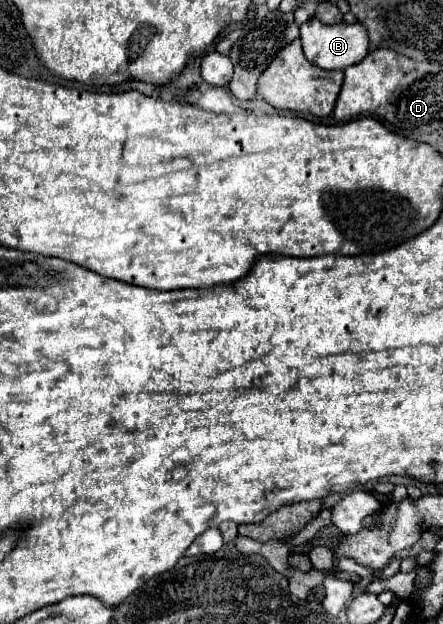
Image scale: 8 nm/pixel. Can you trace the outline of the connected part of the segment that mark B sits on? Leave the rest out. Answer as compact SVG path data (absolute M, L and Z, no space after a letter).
M312 17L304 25L300 25L300 39L306 59L320 69L346 69L354 63L360 63L368 53L368 33L360 23L324 25L316 17Z

